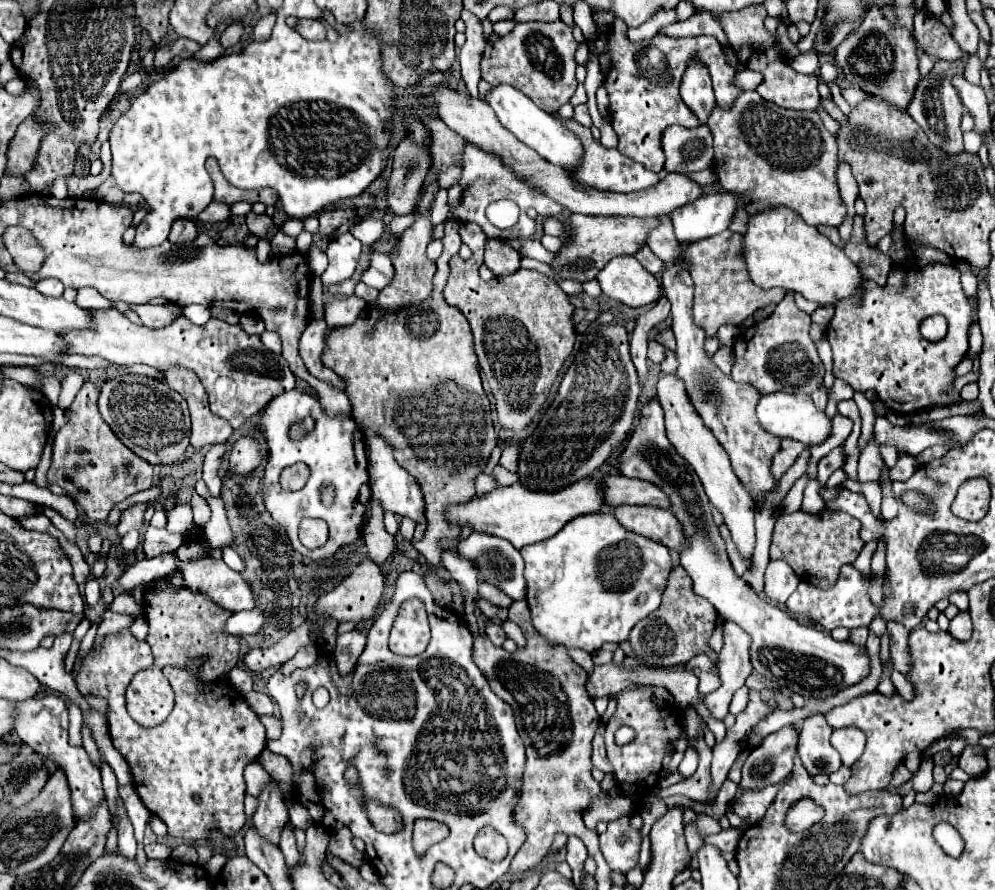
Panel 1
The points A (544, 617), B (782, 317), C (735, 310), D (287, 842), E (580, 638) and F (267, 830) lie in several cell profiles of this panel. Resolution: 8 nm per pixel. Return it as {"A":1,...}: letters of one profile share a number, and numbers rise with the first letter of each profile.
{"A":1,"B":2,"C":3,"D":4,"E":1,"F":5}

